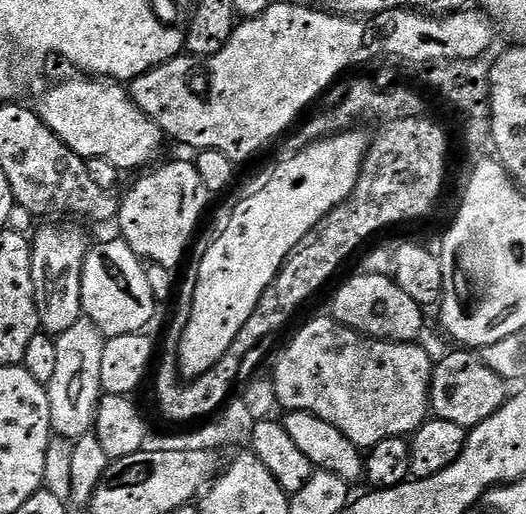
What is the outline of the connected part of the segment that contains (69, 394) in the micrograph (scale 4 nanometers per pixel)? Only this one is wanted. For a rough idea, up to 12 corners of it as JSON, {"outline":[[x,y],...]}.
{"outline":[[87,317],[55,336],[55,434],[93,430],[105,338]]}

